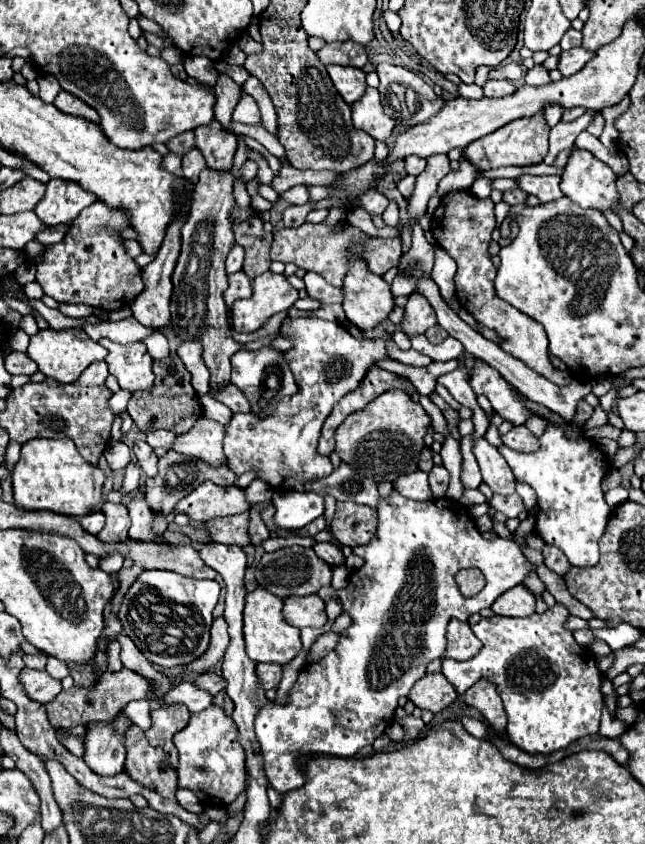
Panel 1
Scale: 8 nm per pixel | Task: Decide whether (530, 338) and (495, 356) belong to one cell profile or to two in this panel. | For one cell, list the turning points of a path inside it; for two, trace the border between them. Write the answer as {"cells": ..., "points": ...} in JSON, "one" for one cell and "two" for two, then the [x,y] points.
{"cells":"two","points":[[499,344],[501,349],[520,359],[525,365],[533,368],[533,371],[540,373],[543,377],[557,385],[569,385],[573,377]]}

